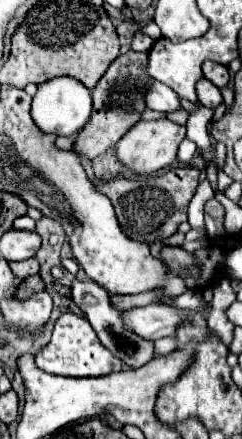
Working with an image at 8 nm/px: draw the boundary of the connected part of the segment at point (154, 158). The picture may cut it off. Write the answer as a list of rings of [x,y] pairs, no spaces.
[[[161,118],[161,120],[151,120],[151,122],[145,122],[145,120],[139,120],[117,144],[117,156],[119,160],[129,166],[133,172],[137,174],[151,174],[151,172],[157,172],[157,170],[163,170],[167,168],[175,158],[177,158],[177,146],[179,142],[185,138],[185,126],[181,124],[175,124],[167,118]]]

